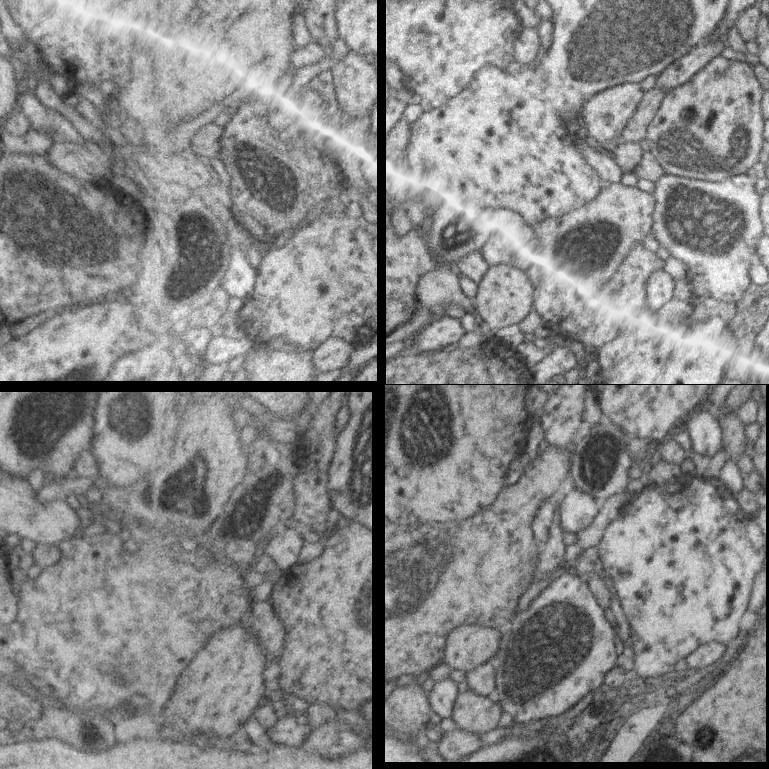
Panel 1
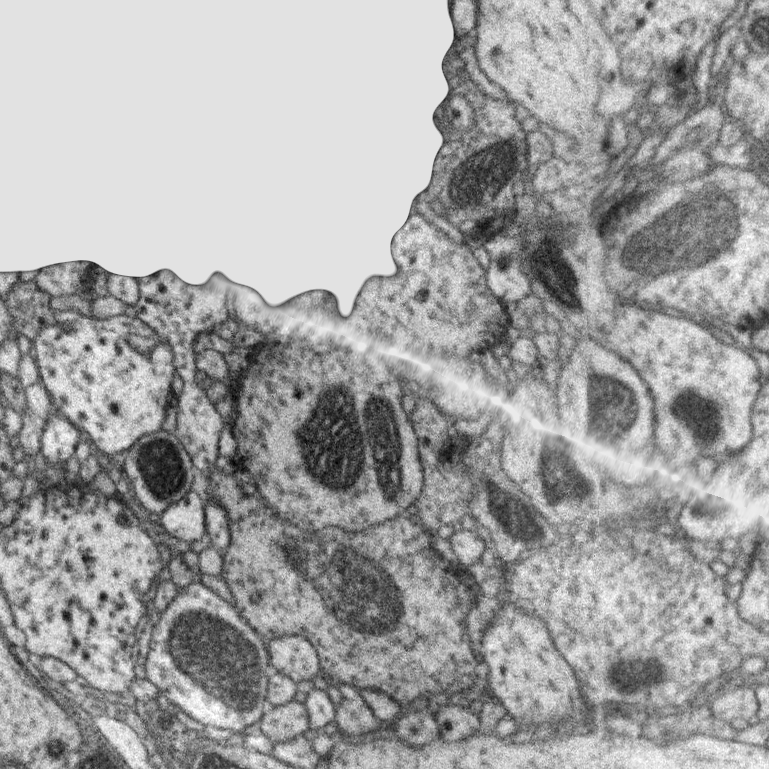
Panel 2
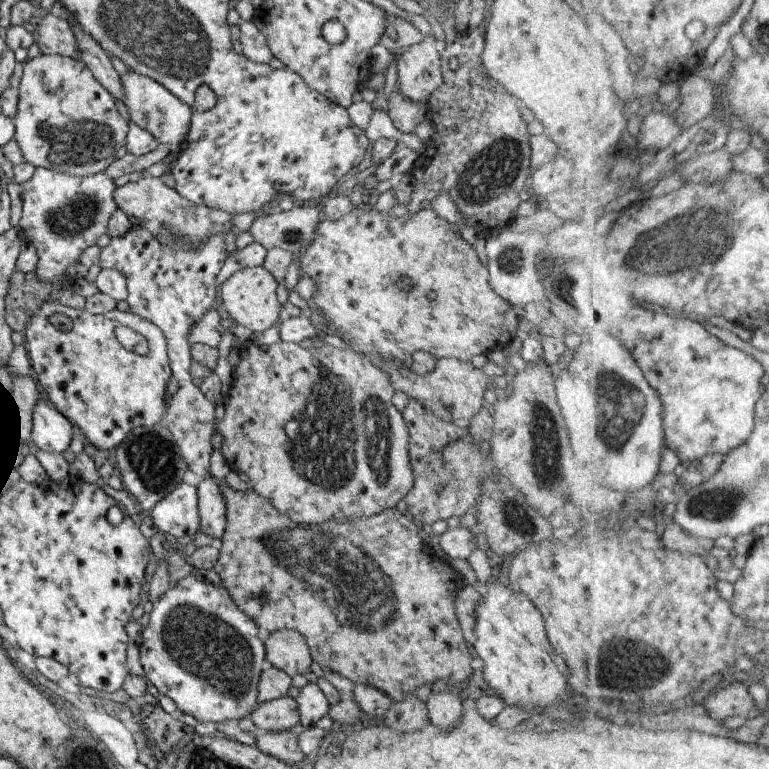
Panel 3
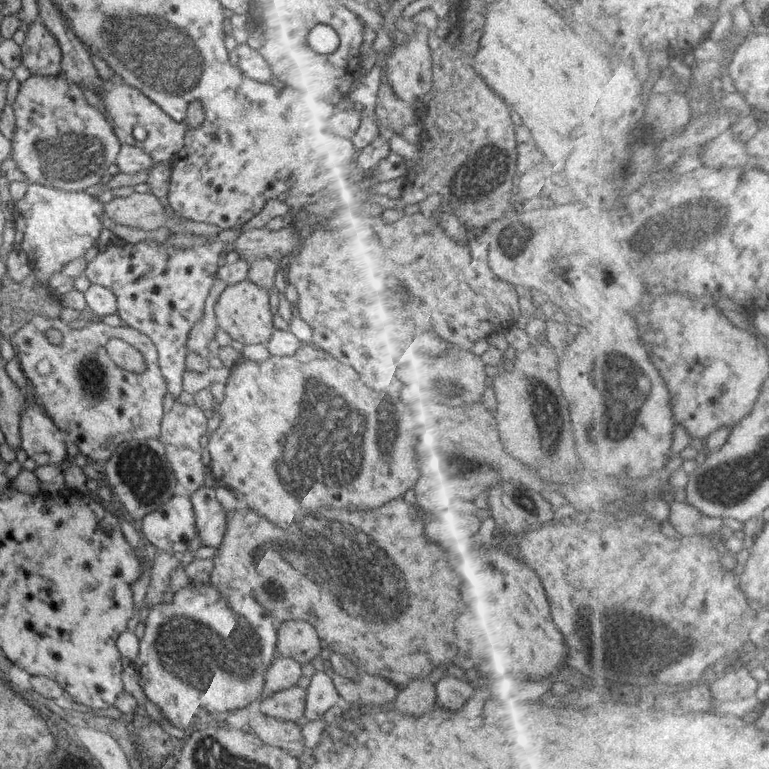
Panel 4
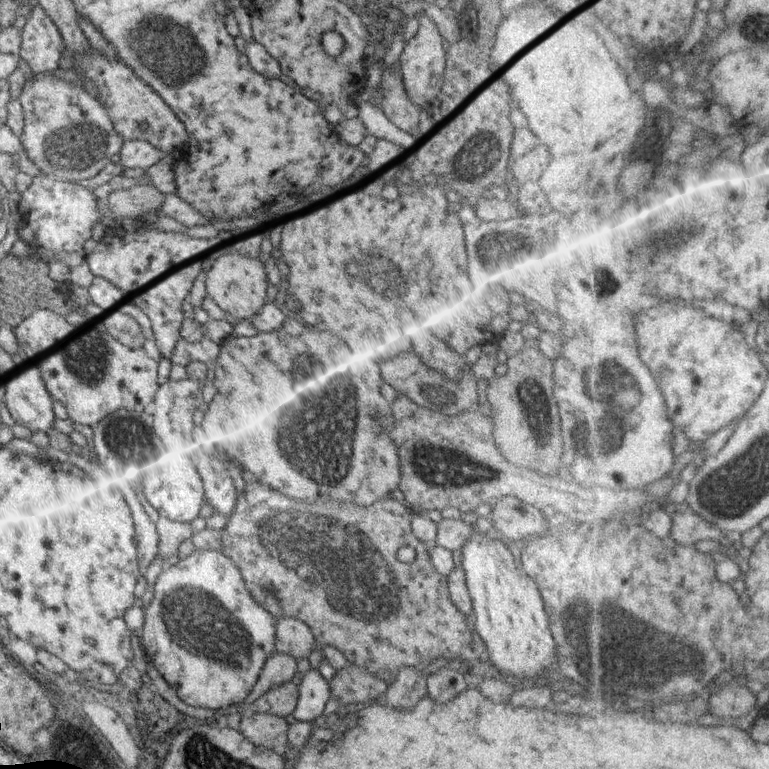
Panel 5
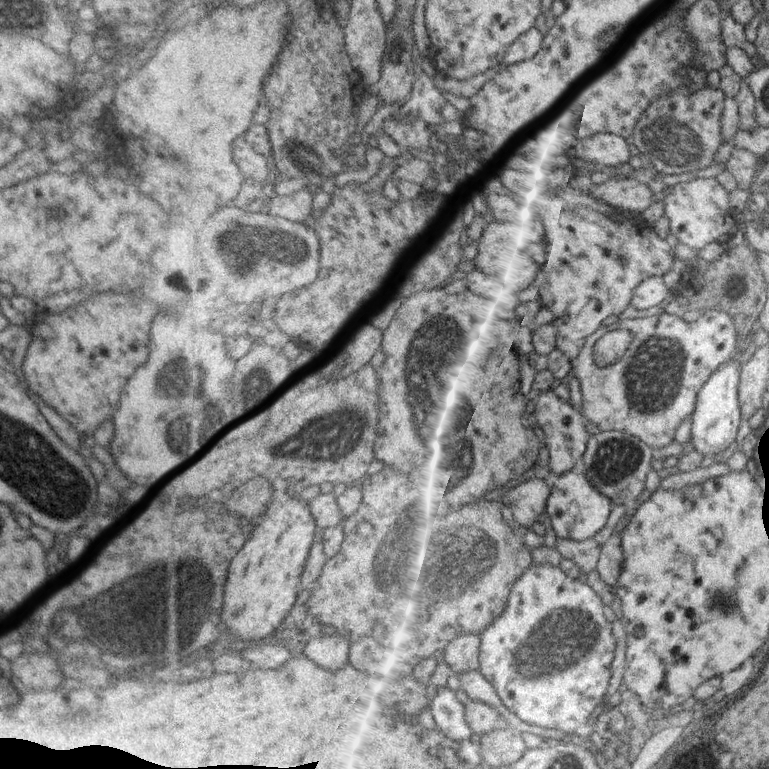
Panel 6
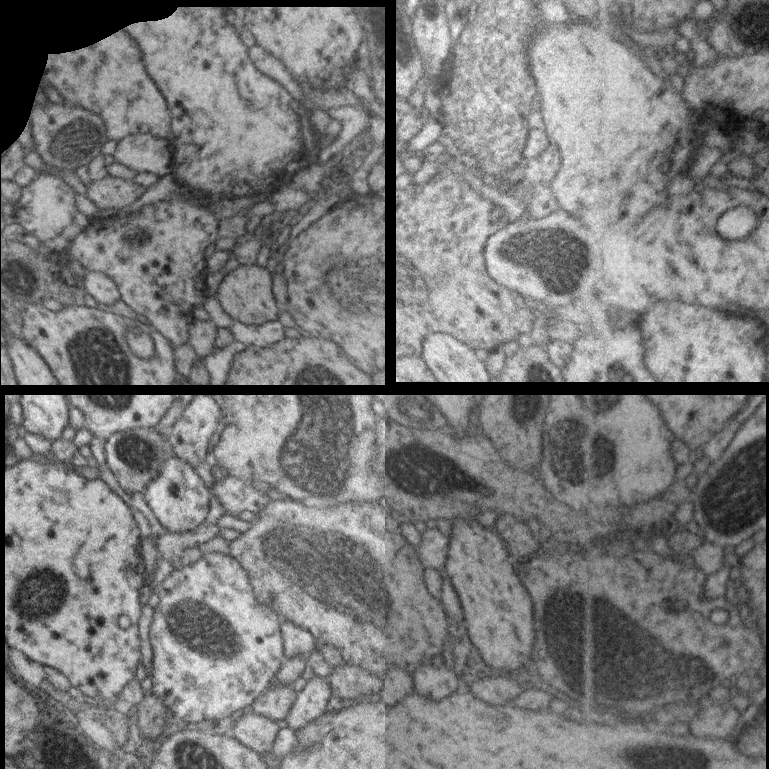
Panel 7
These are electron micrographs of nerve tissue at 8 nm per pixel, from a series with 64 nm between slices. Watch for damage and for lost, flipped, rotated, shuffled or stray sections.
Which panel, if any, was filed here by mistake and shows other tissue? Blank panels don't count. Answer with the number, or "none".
none

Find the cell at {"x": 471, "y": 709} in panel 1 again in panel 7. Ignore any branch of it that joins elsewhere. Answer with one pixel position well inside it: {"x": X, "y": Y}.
{"x": 274, "y": 704}

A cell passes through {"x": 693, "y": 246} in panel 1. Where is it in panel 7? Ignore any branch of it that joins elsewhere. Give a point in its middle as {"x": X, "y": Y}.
{"x": 46, "y": 209}

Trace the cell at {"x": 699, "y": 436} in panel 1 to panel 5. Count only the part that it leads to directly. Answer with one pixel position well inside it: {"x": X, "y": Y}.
{"x": 26, "y": 400}

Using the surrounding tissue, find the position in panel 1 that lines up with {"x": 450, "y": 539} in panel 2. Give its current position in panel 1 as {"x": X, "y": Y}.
{"x": 304, "y": 541}

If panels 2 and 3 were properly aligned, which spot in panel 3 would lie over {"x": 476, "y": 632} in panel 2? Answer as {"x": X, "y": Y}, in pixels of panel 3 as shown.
{"x": 470, "y": 630}

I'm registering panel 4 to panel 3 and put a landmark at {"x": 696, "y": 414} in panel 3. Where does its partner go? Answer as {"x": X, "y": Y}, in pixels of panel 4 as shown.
{"x": 702, "y": 397}

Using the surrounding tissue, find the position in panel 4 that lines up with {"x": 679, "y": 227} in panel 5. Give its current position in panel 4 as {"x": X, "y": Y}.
{"x": 684, "y": 218}

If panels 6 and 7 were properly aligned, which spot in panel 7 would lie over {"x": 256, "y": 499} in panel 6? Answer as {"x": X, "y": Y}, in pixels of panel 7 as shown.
{"x": 509, "y": 537}

